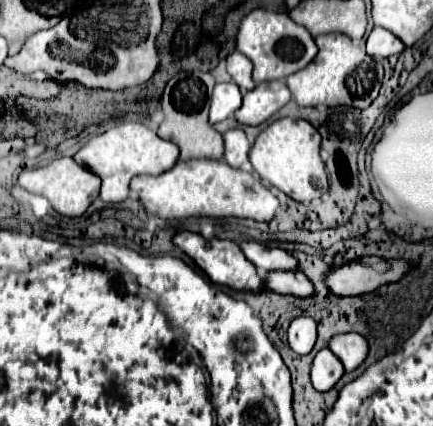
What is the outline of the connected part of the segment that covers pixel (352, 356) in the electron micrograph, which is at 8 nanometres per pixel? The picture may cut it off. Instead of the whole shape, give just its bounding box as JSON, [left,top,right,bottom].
[327,332,367,372]

